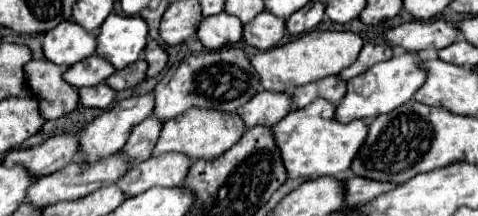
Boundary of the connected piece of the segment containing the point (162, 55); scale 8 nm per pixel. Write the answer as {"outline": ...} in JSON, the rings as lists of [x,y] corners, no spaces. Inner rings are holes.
{"outline":[[[148,40],[144,56],[146,56],[146,62],[148,62],[148,78],[158,76],[164,70],[164,66],[168,64],[168,54],[156,40]]]}

